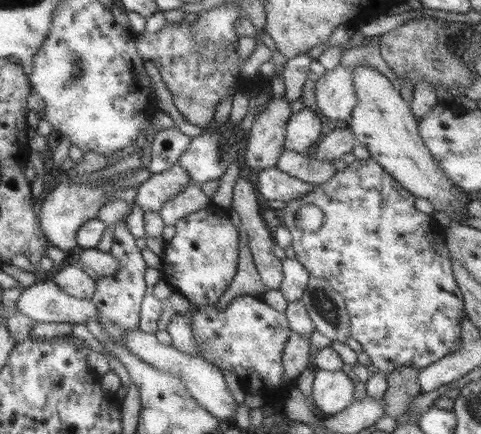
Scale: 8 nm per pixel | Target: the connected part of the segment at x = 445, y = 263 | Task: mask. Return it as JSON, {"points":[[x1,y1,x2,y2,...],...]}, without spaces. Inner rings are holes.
{"points":[[371,157,366,160,358,158,351,164,347,164,345,170,337,171,326,183,318,184,315,190,308,193,308,195,303,195,300,199,289,201,284,206,284,209,282,209,280,215,282,225,286,226,292,235,290,247,295,251,294,259,298,263,302,263,302,266,309,272,310,276,328,281,332,285,332,288,344,297,346,311,348,311,350,319,351,337,363,345,363,351,369,355,373,363,372,365,378,369,378,372,372,374,370,380,364,383,367,396,374,399,383,398,388,389,388,375,396,371,398,367,418,367,418,369,424,369,428,365,432,365,431,363,442,359,445,355,458,351,461,346,460,321,462,321,465,313,464,296,462,296,460,287,452,272,452,257,447,247,445,233,432,214,426,214,416,209,414,200,415,195,412,195,410,191,406,191,375,159],[309,203,313,203,316,207,319,207,325,215,324,221,318,231,304,231,296,223,298,211,300,211,303,205,308,205]]}

